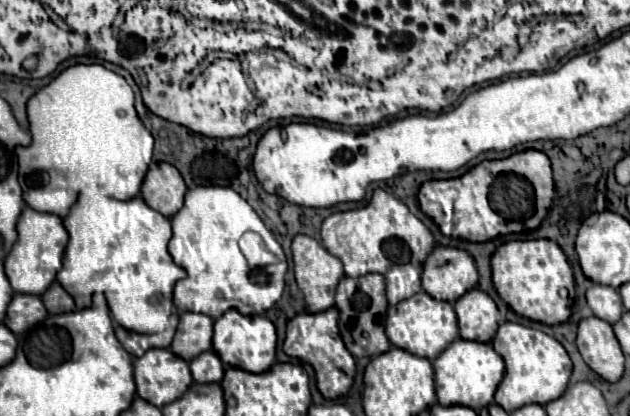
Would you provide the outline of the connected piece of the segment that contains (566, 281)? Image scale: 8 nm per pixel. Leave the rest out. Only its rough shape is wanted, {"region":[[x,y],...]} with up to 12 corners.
{"region":[[558,243],[500,245],[498,295],[546,325],[570,317],[576,283]]}

